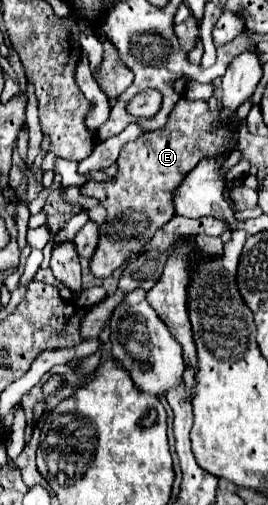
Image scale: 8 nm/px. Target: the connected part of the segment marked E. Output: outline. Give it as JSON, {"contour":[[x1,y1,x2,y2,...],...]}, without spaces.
{"contour":[[180,98,178,104,172,108,166,126,154,132,146,132,134,142,128,142,118,156,118,174,110,182,86,182,82,192,86,196,94,196,100,204,108,210,108,222,100,226,100,242,90,260,90,270,94,276,104,278,110,276,116,268,120,268,128,258,138,254,154,236,158,228,162,228,174,216,174,190,182,184,186,174,200,164,204,158,224,156,228,158,238,146,238,130,230,124,230,120,222,122,218,110,210,110,208,102,204,100,188,100]]}

